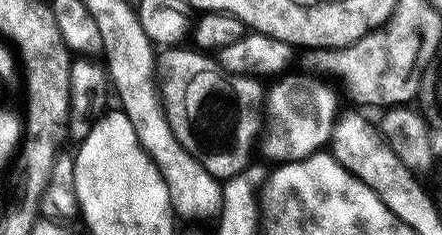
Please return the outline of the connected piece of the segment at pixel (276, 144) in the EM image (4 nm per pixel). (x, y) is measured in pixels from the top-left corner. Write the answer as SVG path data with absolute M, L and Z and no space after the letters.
M283 75L269 85L266 94L266 107L264 109L264 127L260 137L260 152L267 156L267 161L274 160L275 165L287 164L293 160L303 160L314 152L323 151L329 145L330 135L334 133L334 124L338 121L340 107L338 108L338 96L330 84L325 84L317 75L314 76L290 76Z

